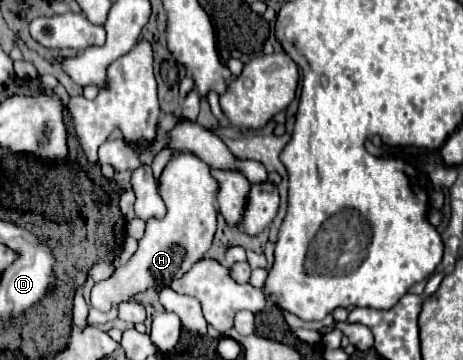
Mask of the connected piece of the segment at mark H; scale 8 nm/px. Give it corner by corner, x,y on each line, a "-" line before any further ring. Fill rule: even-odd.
179,153
171,157
159,177
157,189
167,205
165,217
151,217
147,221
145,235
139,241
139,249
129,259
129,263
115,269
115,273
107,281
97,283
91,291
91,305
103,313
109,311
111,305
129,301
135,293
169,285
173,279
187,273
189,267
199,261
213,243
217,221
215,197
219,185
217,179
211,175
211,167
205,161
191,153

